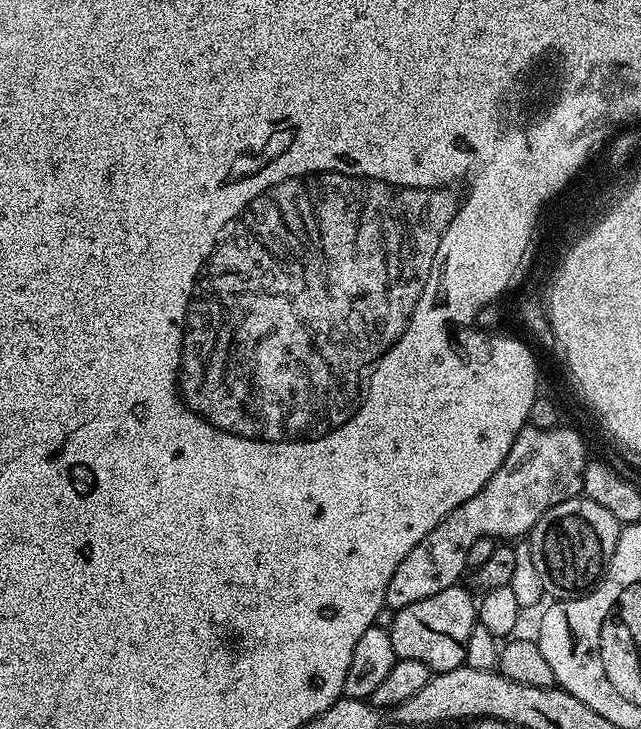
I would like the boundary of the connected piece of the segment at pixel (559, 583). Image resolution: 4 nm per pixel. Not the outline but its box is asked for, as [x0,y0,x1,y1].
[530,494,621,600]

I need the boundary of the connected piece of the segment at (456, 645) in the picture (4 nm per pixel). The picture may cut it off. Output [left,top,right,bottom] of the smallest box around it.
[388,587,478,673]

